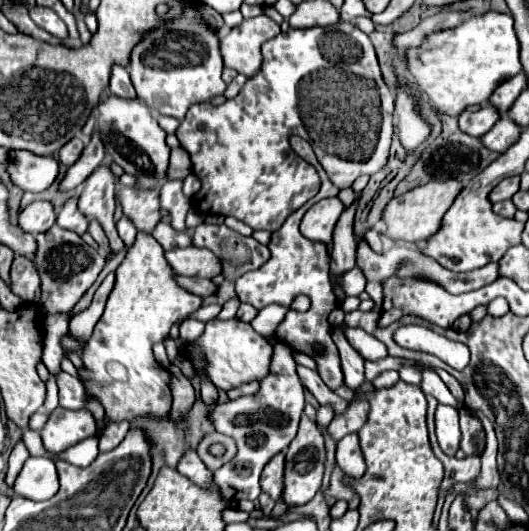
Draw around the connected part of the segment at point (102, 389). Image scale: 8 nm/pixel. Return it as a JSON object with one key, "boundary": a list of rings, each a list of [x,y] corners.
{"boundary":[[[137,232],[135,244],[127,250],[125,260],[115,270],[115,286],[105,304],[105,312],[99,318],[99,322],[89,338],[89,344],[85,348],[87,352],[83,352],[83,364],[87,368],[87,370],[81,370],[83,378],[87,378],[83,384],[89,390],[89,394],[99,398],[99,402],[105,408],[105,416],[113,422],[131,420],[135,416],[149,414],[149,412],[163,416],[171,410],[169,372],[157,364],[157,360],[153,358],[151,346],[155,342],[161,342],[169,334],[169,328],[175,322],[185,320],[191,312],[195,312],[201,306],[201,296],[195,296],[187,290],[183,290],[181,286],[177,286],[173,280],[173,274],[175,272],[163,258],[161,244],[155,242],[151,232]]]}

